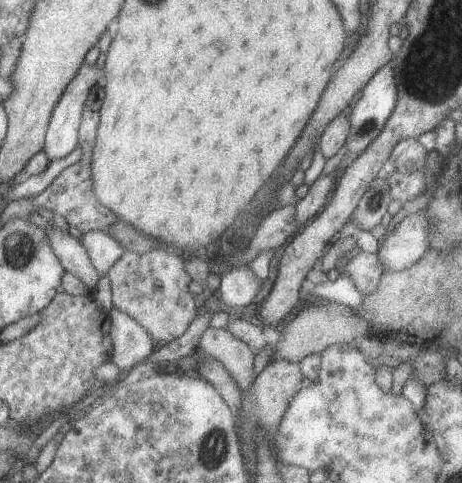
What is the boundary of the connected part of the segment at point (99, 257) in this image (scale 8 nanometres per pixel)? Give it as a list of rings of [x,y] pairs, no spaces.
[[[103,230],[87,232],[83,235],[81,241],[86,246],[102,276],[108,275],[110,269],[128,251],[116,237]]]

